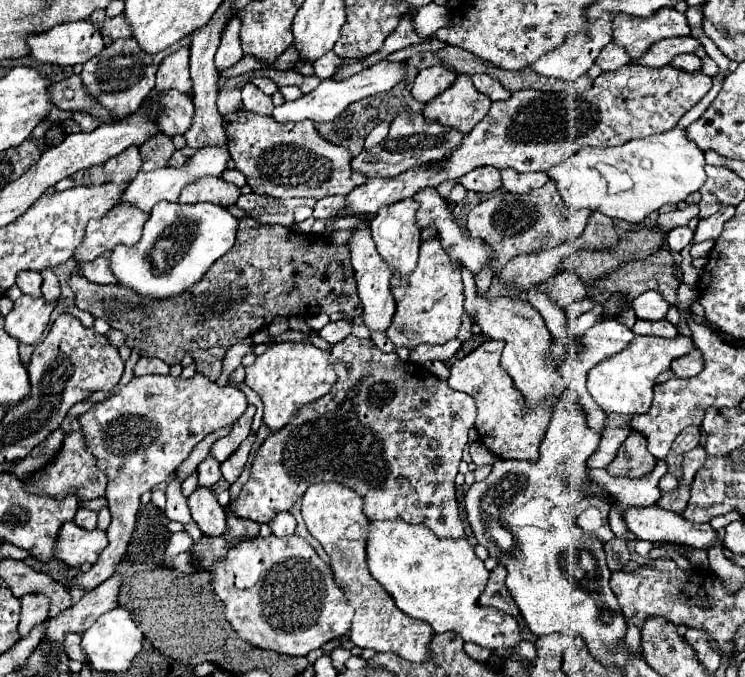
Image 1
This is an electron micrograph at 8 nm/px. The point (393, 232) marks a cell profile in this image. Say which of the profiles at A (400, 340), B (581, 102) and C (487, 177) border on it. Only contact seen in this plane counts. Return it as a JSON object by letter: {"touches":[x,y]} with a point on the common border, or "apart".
{"A":{"touches":[411,271]},"B":{"touches":[389,205]},"C":"apart"}

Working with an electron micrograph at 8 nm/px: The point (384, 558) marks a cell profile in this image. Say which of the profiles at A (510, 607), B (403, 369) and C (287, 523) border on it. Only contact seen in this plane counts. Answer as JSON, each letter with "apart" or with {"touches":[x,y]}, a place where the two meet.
{"A":{"touches":[492,606]},"B":{"touches":[418,524]},"C":"apart"}

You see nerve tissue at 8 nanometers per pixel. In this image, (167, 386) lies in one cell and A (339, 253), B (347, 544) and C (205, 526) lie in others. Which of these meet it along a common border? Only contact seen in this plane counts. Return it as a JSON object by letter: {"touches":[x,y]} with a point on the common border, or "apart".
{"A":{"touches":[205,376]},"B":"apart","C":"apart"}

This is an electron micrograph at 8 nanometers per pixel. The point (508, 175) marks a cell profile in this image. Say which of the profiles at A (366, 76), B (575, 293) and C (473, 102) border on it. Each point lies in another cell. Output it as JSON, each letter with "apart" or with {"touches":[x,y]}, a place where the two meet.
{"A":"apart","B":"apart","C":"apart"}

